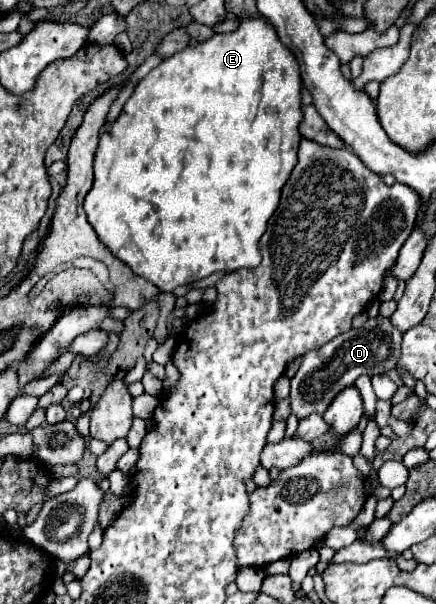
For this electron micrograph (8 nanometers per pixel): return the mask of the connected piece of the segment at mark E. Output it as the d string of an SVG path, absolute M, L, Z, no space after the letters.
M264 18L242 20L236 32L214 34L210 40L196 44L194 48L188 46L182 52L176 52L172 58L164 60L160 66L156 66L146 78L142 78L136 84L132 96L122 108L122 114L114 122L112 132L100 136L100 146L96 150L96 160L94 160L94 186L84 200L88 222L96 230L100 242L104 242L104 246L118 260L122 260L136 276L142 276L144 280L156 284L164 292L172 292L182 284L198 282L214 272L234 272L238 268L258 266L262 260L258 250L258 240L264 234L268 218L278 206L280 190L296 164L296 152L300 142L298 124L302 120L300 90L302 90L302 80L298 72L298 62L292 56L292 52L280 42L270 22L266 22Z

